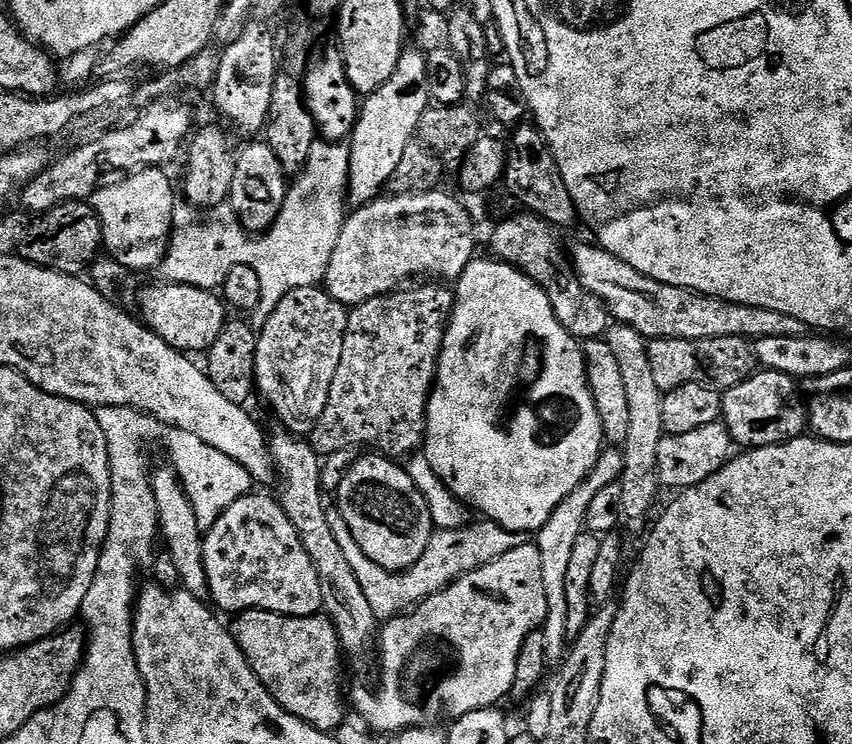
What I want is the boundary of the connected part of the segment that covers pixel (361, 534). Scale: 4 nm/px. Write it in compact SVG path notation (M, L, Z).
M403 467L385 471L382 483L374 483L374 492L368 498L356 499L351 479L345 478L340 484L338 510L366 557L392 573L401 573L414 566L422 558L434 533L427 499Z

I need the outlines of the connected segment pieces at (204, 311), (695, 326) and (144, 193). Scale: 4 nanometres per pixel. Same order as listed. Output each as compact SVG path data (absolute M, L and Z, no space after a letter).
M159 283L148 284L137 294L139 319L147 324L154 334L161 336L170 347L185 354L207 353L230 320L225 301L215 291L207 288L195 288L189 284Z
M591 247L576 248L570 252L570 268L577 282L607 306L609 317L615 323L638 330L638 334L642 334L649 341L670 338L742 338L755 342L762 338L809 335L808 325L798 322L798 318L790 318L790 314L778 314L778 310L762 310L758 306L735 304L729 300L719 300L717 296L702 296L688 288L666 286L634 270L634 266L626 266L622 258L614 258L614 254L604 248Z
M138 168L134 172L121 175L113 184L101 183L90 197L90 203L98 214L102 226L103 249L121 269L150 270L163 263L168 250L168 238L172 234L172 219L178 207L176 192L172 189L172 180L164 168Z

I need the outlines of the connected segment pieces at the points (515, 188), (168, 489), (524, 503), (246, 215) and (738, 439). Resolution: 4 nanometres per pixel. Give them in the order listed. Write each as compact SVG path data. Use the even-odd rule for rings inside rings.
M519 125L511 142L508 142L504 185L509 192L533 215L541 216L555 229L572 228L578 224L579 213L566 190L565 182L557 170L556 160L548 144L535 125Z
M165 466L151 473L152 489L156 499L156 511L160 517L159 535L168 543L168 552L172 555L172 564L178 575L184 579L183 591L192 593L201 598L209 595L208 579L204 569L204 538L202 529L198 526L198 518L194 514L194 506L184 492L176 469Z
M474 258L470 261L460 279L454 284L452 317L448 319L448 328L444 332L442 350L436 367L436 383L433 384L428 399L428 421L424 427L422 455L429 460L434 474L449 488L452 495L476 512L480 511L481 517L496 521L506 531L536 534L540 528L546 526L557 506L594 470L606 444L604 423L588 384L581 341L574 339L558 322L550 306L550 298L544 293L542 286L538 286L525 272L519 272L512 264L505 264L504 261L495 258L480 259Z
M249 141L236 156L234 178L228 203L240 220L240 224L253 235L268 231L277 220L286 196L288 180L283 166L265 141Z
M760 370L738 386L727 389L722 396L722 423L732 436L733 445L747 450L784 444L805 435L806 404L796 387L797 381L791 376Z

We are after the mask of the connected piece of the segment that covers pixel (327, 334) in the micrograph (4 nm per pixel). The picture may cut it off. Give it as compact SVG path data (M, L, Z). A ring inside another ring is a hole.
M315 286L290 290L290 292L278 302L278 306L276 306L274 312L270 314L270 318L264 328L259 329L256 350L255 391L258 393L258 396L260 394L261 398L276 411L276 416L280 419L279 427L291 432L293 436L301 438L311 437L312 431L316 428L316 423L322 418L322 410L326 410L326 402L330 398L330 382L334 382L334 374L338 374L338 362L342 362L342 342L346 338L348 313L349 309L345 307L345 305L338 303L323 287Z

